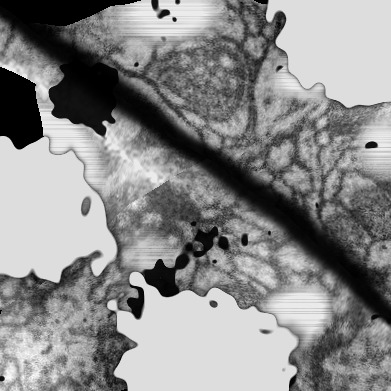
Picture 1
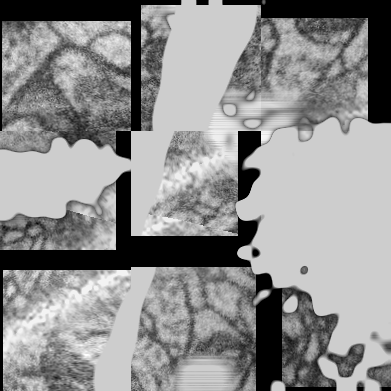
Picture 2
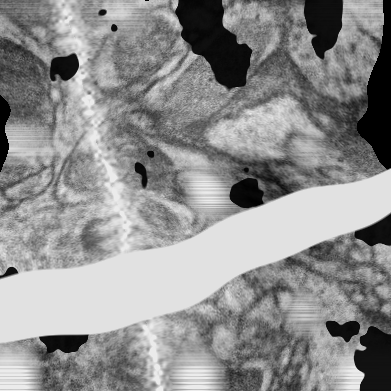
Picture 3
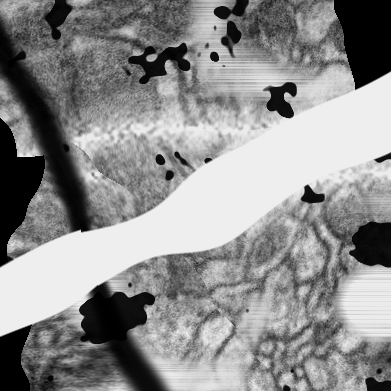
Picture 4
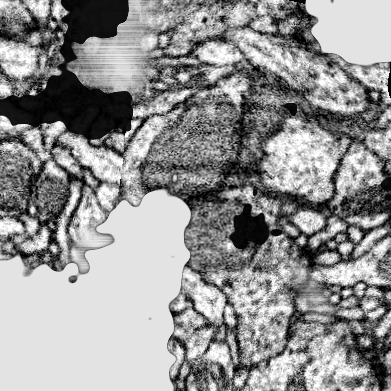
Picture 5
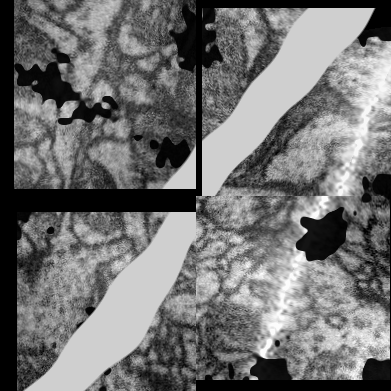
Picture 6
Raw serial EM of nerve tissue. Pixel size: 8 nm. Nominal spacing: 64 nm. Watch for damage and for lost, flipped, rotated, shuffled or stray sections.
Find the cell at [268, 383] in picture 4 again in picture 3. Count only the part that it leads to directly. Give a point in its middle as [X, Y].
[226, 339]

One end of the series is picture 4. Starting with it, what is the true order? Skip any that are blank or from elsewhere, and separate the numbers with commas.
4, 5, 2, 1, 6, 3

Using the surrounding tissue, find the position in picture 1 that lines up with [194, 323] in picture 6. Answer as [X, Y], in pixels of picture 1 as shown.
[284, 271]

